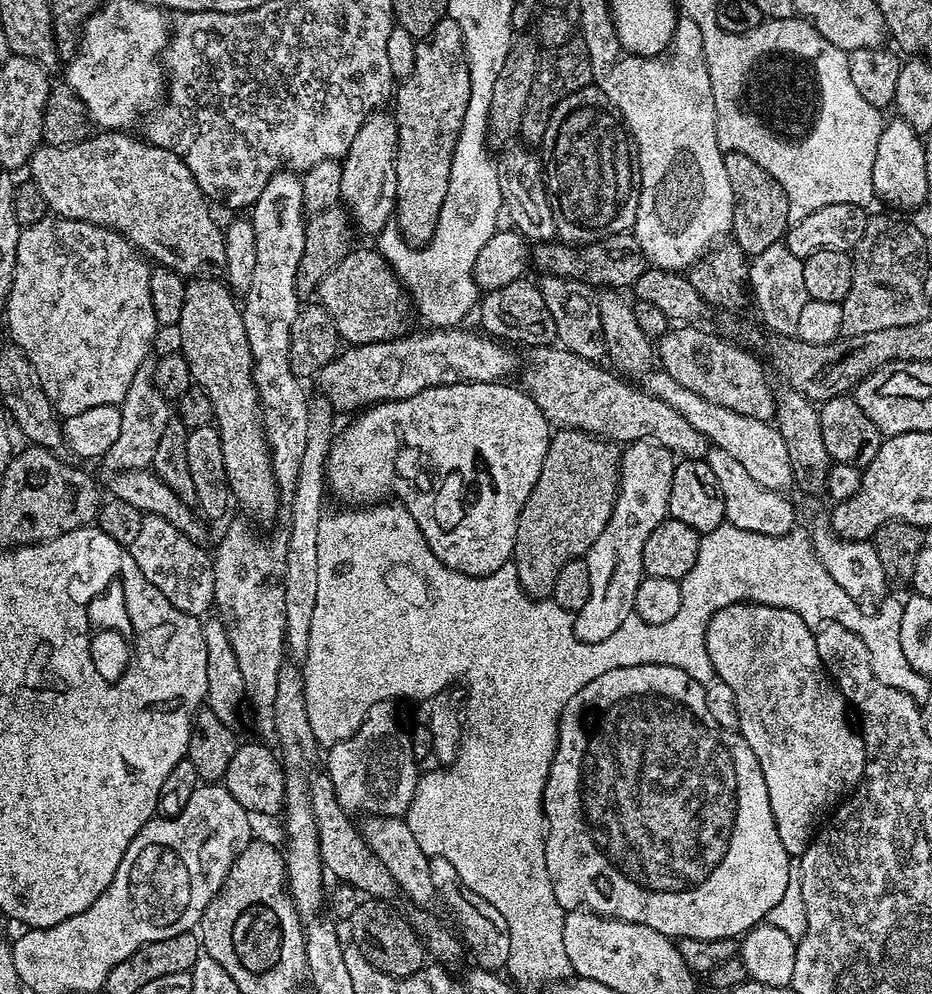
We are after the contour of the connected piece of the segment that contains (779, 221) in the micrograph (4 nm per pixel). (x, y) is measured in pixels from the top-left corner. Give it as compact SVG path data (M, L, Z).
M725 152L724 165L726 175L730 177L730 190L734 190L734 218L730 236L745 255L751 258L785 239L790 227L786 193L754 158L748 158L745 154Z

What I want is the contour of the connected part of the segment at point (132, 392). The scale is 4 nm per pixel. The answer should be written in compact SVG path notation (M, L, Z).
M149 358L138 366L138 374L134 374L134 382L130 382L130 390L126 390L126 398L122 405L122 434L118 434L118 442L106 450L102 457L107 471L138 471L151 465L158 442L166 430L166 422L170 418L170 401L156 388L156 360Z

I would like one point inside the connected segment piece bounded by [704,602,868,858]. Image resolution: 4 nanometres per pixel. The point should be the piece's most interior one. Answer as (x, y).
(791, 714)

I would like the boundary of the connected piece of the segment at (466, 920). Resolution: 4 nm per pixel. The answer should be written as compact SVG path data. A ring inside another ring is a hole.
M431 857L430 878L434 881L434 890L439 903L441 905L444 903L452 911L457 924L455 927L457 929L460 927L464 931L463 943L476 955L476 960L480 963L477 965L484 970L503 969L510 958L510 934L506 930L506 918L502 918L502 914L498 914L498 910L494 910L494 906L486 902L486 898L474 894L474 890L467 888L462 878L458 878L454 866L446 862L446 858Z

